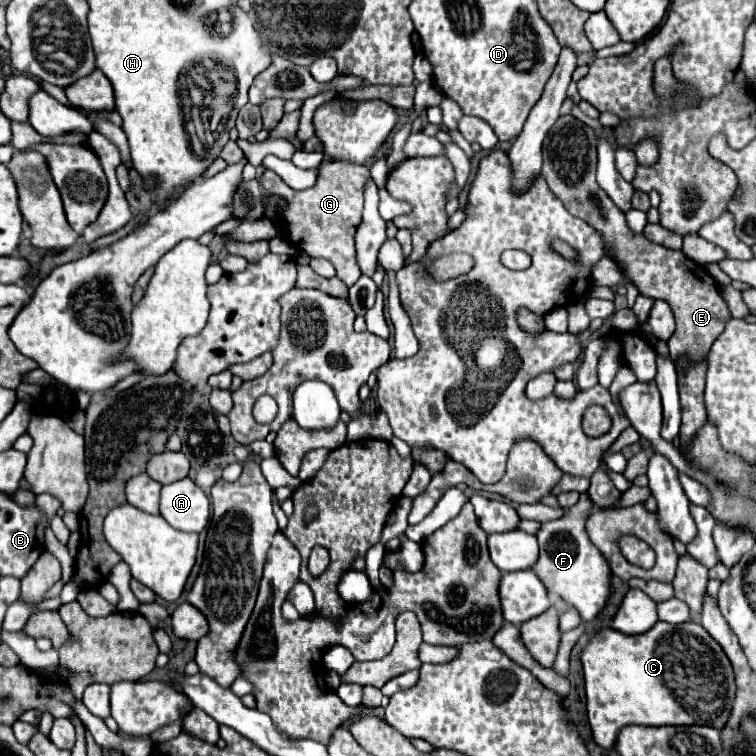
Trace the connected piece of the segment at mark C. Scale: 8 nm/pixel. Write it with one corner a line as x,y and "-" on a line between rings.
659,621
655,623
653,629
649,629
647,633
641,635
625,635
617,629
601,629
583,649
581,653
581,663
583,663
583,673
585,673
585,691
587,691
587,715
589,715
589,725
593,731
593,739
597,745
611,749
617,741
617,733
621,727
629,725
629,723
641,723
641,725
709,725
715,729
723,729
729,721
731,709
733,709
733,701
735,701
735,693
737,693
737,685
735,685
735,673
733,673
733,665
729,661
729,657
725,655
725,651
721,649
721,645
695,621
687,621
687,623
667,623
667,621

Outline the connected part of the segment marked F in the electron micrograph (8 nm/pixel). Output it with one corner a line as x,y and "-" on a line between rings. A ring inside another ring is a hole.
581,493
579,501
565,509
565,515
541,525
537,533
539,541
539,561
533,567
537,577
543,581
547,591
563,597
571,607
575,607
583,621
595,621
605,609
613,591
613,573
605,555
591,543
585,523
593,501
589,493

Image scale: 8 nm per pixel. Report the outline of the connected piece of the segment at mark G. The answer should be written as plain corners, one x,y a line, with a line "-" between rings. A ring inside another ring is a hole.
323,161
319,165
319,175
317,183
309,189
297,191
291,189
277,173
265,171
259,181
241,181
235,199
233,199
233,209
235,217
245,217
245,219
259,219
263,217
263,205
261,205
261,193
275,193
281,195
289,207
285,211
285,221
287,221
287,235
289,241
309,253
311,257
323,257
333,263
337,277
351,287
359,277
361,269
357,265
357,253
355,253
355,229
361,223
361,213
363,213
363,191
367,181
371,179
371,173
363,165
345,165
345,161

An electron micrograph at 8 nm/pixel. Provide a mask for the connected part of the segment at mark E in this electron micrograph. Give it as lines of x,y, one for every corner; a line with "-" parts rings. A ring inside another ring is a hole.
561,115
557,123
549,129
543,141
543,177
549,189
563,201
565,209
587,221
593,229
601,231
605,243
609,245
609,257
621,263
625,269
625,279
633,281
641,295
651,299
663,299
671,305
677,321
677,329
667,341
670,358
691,357
701,361
709,351
713,341
721,335
727,321
731,319
729,307
721,295
717,281
707,273
707,269
691,261
683,251
673,251
655,243
649,243
643,235
635,235
627,223
625,213
609,199
609,195
597,185
597,137
591,127
575,119
573,115

